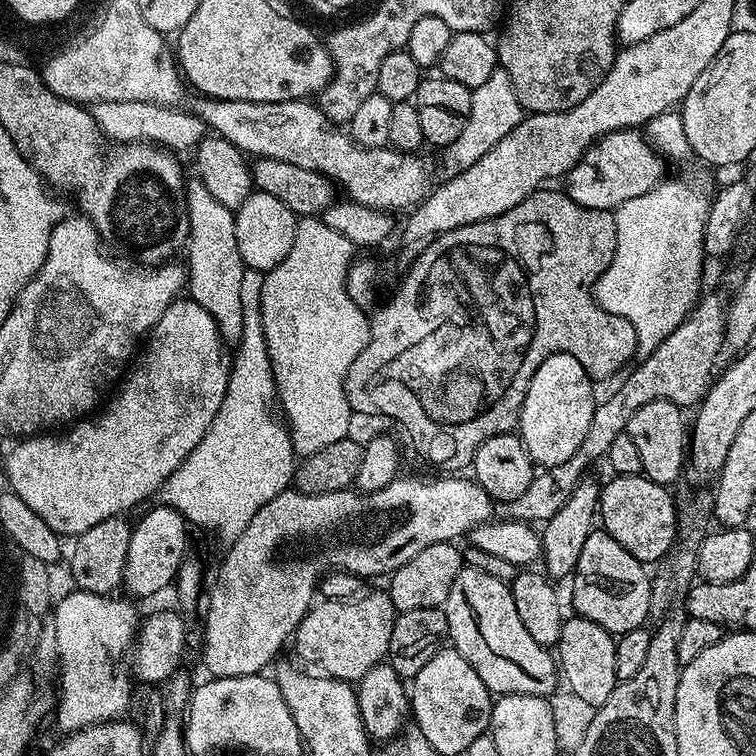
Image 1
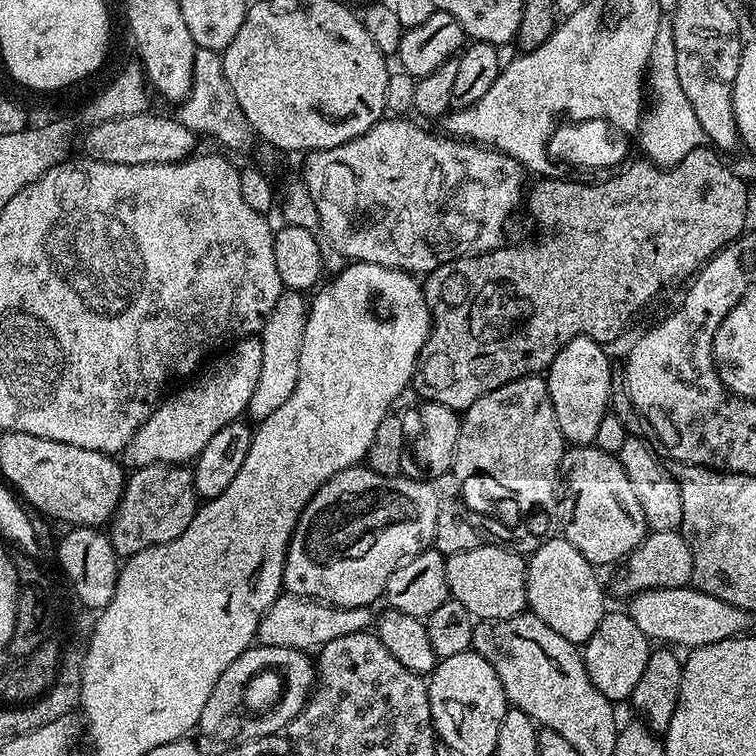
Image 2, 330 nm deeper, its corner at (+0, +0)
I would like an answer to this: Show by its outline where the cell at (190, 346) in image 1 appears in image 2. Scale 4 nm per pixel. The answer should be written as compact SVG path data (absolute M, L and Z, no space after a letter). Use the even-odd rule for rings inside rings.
M245 336L235 341L224 354L209 372L201 371L195 378L189 379L188 388L161 399L152 417L124 447L122 460L125 465L132 468L151 464L187 465L195 461L202 446L206 446L206 442L210 442L222 426L241 419L247 413L250 394L254 394L258 374L262 374L262 342L256 336Z

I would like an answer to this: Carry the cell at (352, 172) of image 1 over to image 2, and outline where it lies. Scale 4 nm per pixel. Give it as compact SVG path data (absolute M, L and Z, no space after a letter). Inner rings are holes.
M385 118L379 120L374 126L370 126L370 130L366 130L366 134L362 134L358 138L354 138L350 142L342 142L342 146L334 146L326 150L318 150L317 152L309 152L303 157L304 172L302 172L302 179L306 187L309 188L310 197L313 198L315 206L318 208L318 216L321 219L321 230L323 239L329 241L337 251L344 255L348 262L359 262L362 264L377 264L378 266L386 266L387 268L398 268L402 272L411 272L413 274L427 274L433 272L438 266L442 266L451 260L462 260L465 256L479 254L482 252L490 252L493 248L501 247L505 243L504 240L504 227L508 224L508 219L512 216L512 211L520 204L520 195L525 195L526 184L524 188L524 176L526 177L525 169L513 158L508 156L505 152L498 152L491 147L485 146L479 142L465 142L459 138L453 138L447 134L439 134L435 136L432 132L427 132L424 128L419 128L416 124L411 124L411 119L408 118Z

